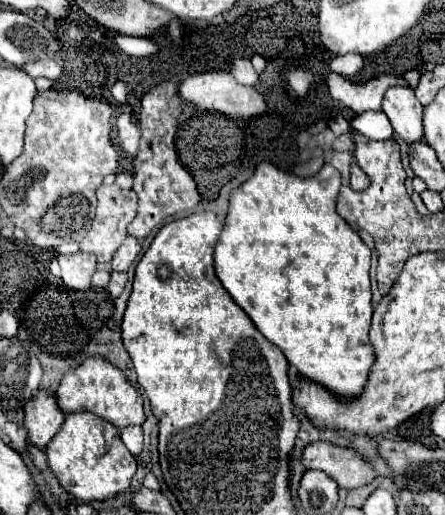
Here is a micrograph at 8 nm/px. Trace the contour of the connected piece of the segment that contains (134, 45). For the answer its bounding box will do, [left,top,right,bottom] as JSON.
[113,37,159,57]

